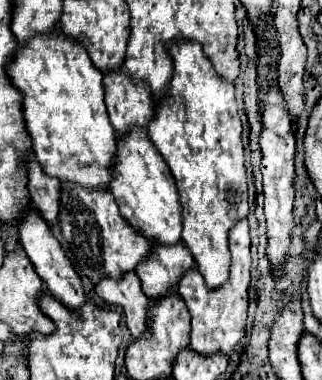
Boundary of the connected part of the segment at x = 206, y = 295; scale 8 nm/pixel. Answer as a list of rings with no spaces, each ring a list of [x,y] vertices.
[[[248,220],[236,222],[228,234],[228,248],[232,254],[232,264],[230,264],[230,278],[216,290],[208,290],[202,274],[198,272],[198,268],[190,268],[182,280],[178,282],[178,294],[184,298],[190,314],[192,314],[192,332],[190,332],[190,350],[202,354],[202,356],[210,356],[210,354],[226,354],[230,356],[234,346],[238,344],[238,340],[244,336],[244,328],[246,328],[246,308],[248,308],[248,284],[250,284],[250,236],[248,236]]]

